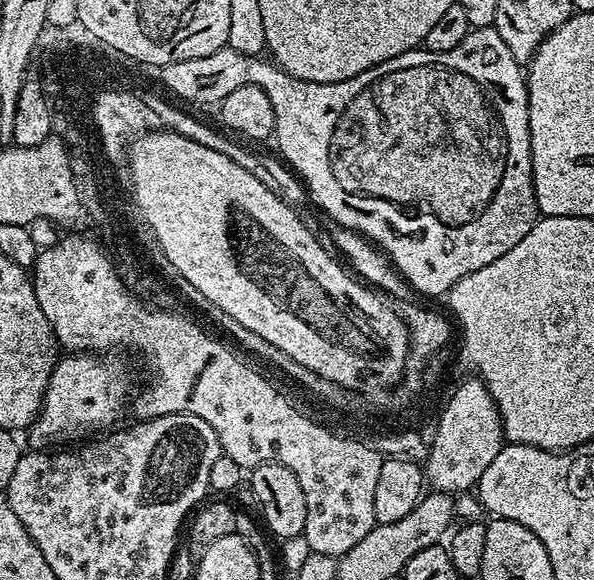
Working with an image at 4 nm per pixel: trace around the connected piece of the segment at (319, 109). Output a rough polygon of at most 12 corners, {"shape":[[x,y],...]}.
{"shape":[[494,27],[347,81],[232,51],[312,202],[418,296],[539,212],[529,84]]}

